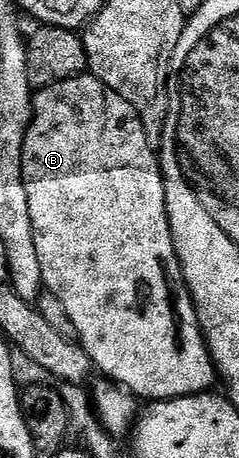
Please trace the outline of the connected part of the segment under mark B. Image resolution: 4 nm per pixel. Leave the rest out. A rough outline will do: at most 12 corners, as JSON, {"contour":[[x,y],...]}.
{"contour":[[91,75],[21,151],[43,288],[137,398],[216,364],[157,150]]}

